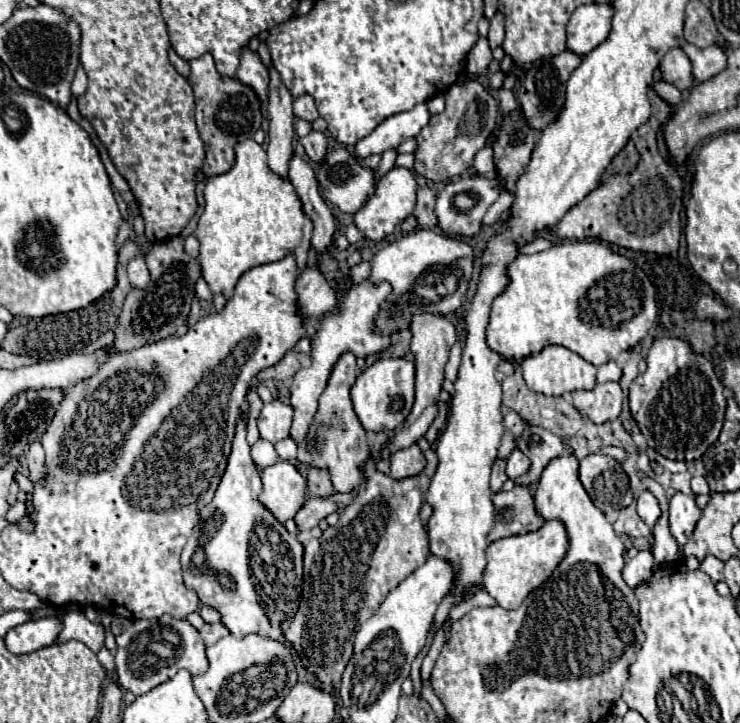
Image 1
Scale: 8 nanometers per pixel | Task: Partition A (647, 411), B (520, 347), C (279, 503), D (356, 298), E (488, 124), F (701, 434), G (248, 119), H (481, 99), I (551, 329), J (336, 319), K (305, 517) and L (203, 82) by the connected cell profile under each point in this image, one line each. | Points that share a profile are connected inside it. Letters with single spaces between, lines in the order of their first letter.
A F
B I
C
D J
E H
G L
K

